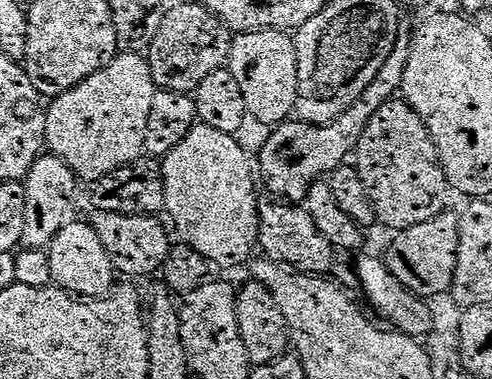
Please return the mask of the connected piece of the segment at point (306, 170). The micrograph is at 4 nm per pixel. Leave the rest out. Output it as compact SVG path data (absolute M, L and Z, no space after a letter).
M399 56L389 58L377 80L370 85L358 102L330 124L317 126L296 122L289 126L275 127L269 133L271 136L260 152L260 162L258 158L261 177L268 178L268 188L274 193L271 195L294 204L303 203L308 186L320 176L339 168L346 156L355 148L357 139L363 134L370 120L399 88L401 91L407 70L408 63L406 64L404 59Z

